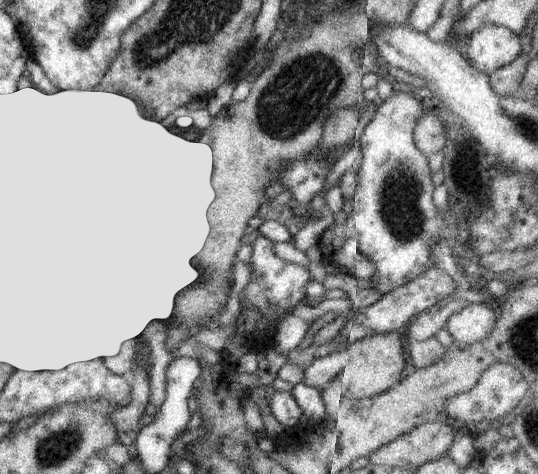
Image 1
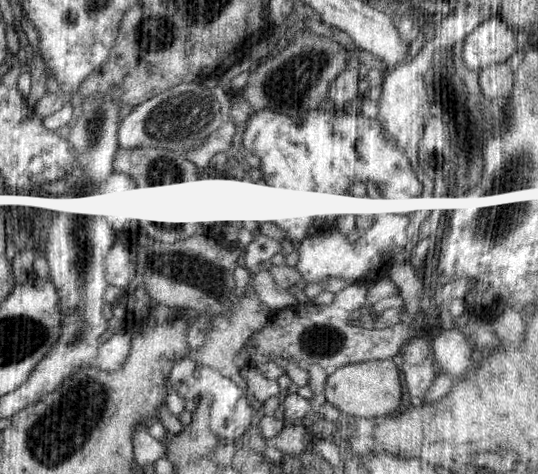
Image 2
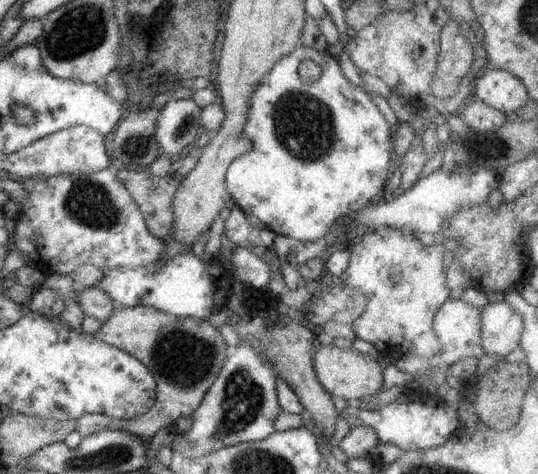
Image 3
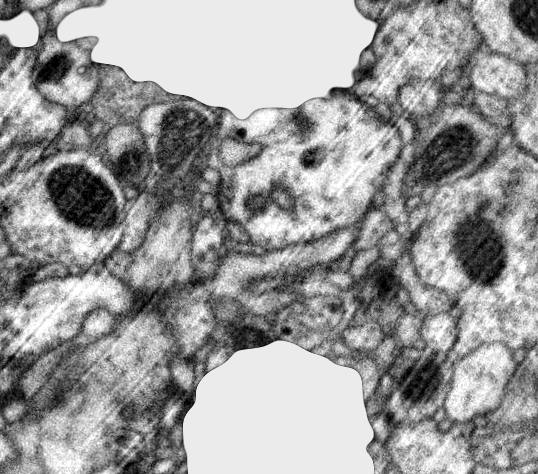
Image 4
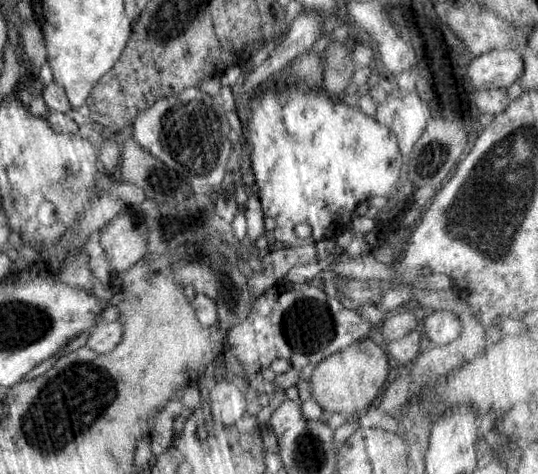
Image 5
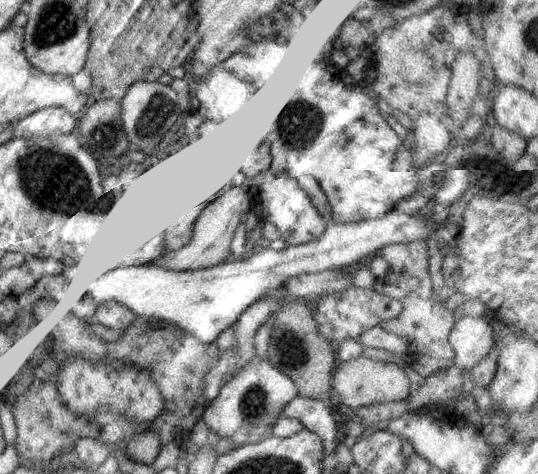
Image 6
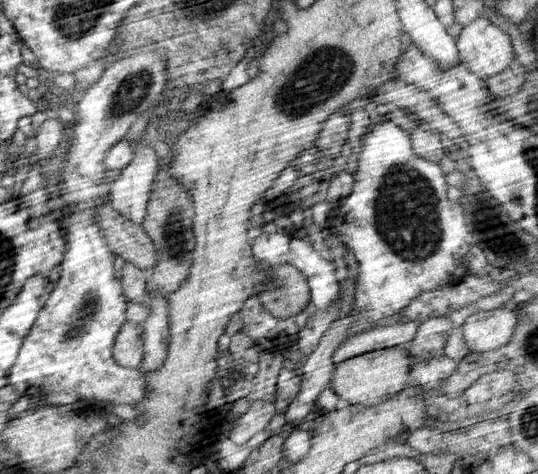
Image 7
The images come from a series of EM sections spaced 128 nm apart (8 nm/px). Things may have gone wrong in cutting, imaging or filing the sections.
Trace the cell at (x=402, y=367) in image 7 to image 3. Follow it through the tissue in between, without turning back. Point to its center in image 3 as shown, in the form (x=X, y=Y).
(x=350, y=376)

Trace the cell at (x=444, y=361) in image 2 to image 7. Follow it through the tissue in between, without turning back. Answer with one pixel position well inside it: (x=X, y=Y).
(x=487, y=331)

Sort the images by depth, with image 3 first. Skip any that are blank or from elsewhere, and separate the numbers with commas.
3, 6, 4, 5, 2, 1, 7

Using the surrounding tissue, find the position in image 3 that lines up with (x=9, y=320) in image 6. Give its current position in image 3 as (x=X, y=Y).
(x=3, y=331)

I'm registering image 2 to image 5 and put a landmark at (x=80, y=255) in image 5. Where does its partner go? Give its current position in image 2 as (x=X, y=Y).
(x=76, y=267)

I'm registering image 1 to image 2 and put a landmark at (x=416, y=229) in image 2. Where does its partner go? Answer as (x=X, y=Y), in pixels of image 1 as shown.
(x=416, y=206)

